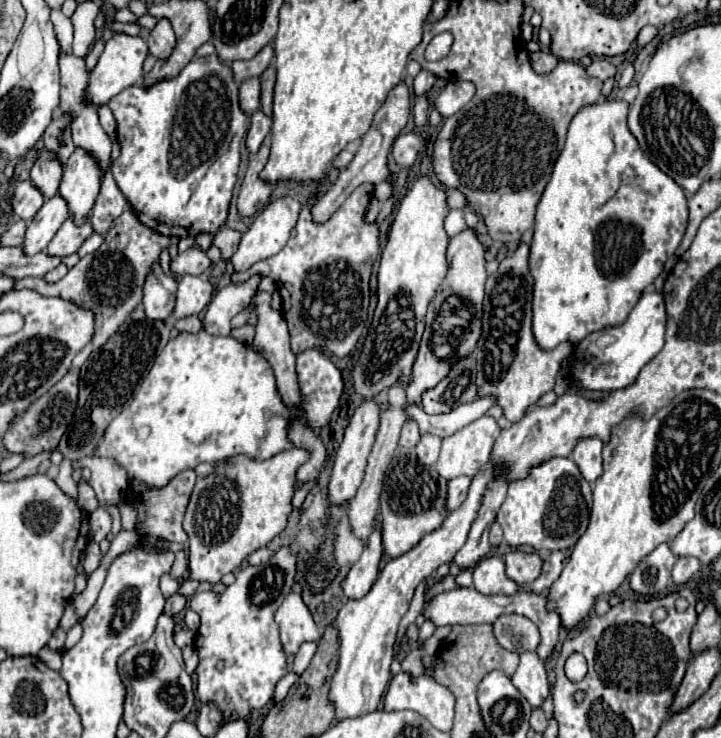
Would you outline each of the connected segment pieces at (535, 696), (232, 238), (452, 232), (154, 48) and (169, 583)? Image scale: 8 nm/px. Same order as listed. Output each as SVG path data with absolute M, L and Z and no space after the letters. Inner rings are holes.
M536 652L520 654L520 664L512 676L512 684L534 708L544 702L550 692L550 684L546 680L546 664L536 658Z
M220 228L214 236L214 244L220 248L222 252L222 258L230 260L230 256L236 252L236 246L240 244L240 232L238 230L230 230L230 228Z
M451 209L448 216L445 218L444 228L450 238L464 231L467 228L467 224L464 219L463 211Z
M158 18L156 26L150 30L146 42L148 42L150 54L156 58L168 58L172 54L176 38L174 38L174 30L172 30L172 24L168 22L168 18Z
M164 574L160 579L160 590L165 597L169 598L172 594L176 593L179 588L179 580L172 578L168 574Z

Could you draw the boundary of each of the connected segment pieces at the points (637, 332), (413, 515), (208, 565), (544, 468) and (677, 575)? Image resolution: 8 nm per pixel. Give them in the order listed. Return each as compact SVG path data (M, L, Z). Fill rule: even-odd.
M644 292L628 318L618 324L598 332L588 334L576 348L576 364L572 370L572 380L580 380L584 388L590 390L618 390L632 384L638 372L662 350L664 346L664 326L666 326L666 306L660 292ZM602 340L610 340L602 346Z
M398 448L396 456L388 464L388 470L384 474L384 486L380 496L380 510L382 510L382 542L384 552L392 558L406 554L424 538L424 534L438 530L448 516L448 510L444 506L448 496L448 480L440 478L438 472L432 466L424 466L414 450Z
M304 448L284 450L264 462L240 454L216 462L212 474L196 480L184 516L184 530L190 538L190 578L218 582L286 528L292 514L292 496L298 486L296 470L308 456Z
M550 458L548 462L540 462L540 466L532 466L528 478L522 478L520 482L510 482L506 500L498 510L498 522L504 530L504 540L512 548L530 544L538 550L568 550L584 534L590 510L592 510L592 486L590 482L584 480L578 466L570 458Z
M678 558L672 570L672 580L676 584L684 584L688 582L692 576L696 576L702 570L700 560L698 558Z

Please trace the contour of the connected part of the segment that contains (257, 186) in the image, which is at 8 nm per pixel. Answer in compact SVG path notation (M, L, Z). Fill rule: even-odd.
M266 136L260 150L250 158L250 164L238 194L238 212L242 218L252 218L254 214L258 214L268 204L272 192L276 190L272 182L264 182L260 178L260 170L264 168L268 154L270 154L270 136Z

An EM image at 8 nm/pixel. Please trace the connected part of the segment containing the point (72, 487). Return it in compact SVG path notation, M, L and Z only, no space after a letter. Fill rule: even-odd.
M64 458L58 466L58 476L56 476L56 484L66 492L70 494L72 498L76 498L76 482L72 478L72 462L68 458Z

